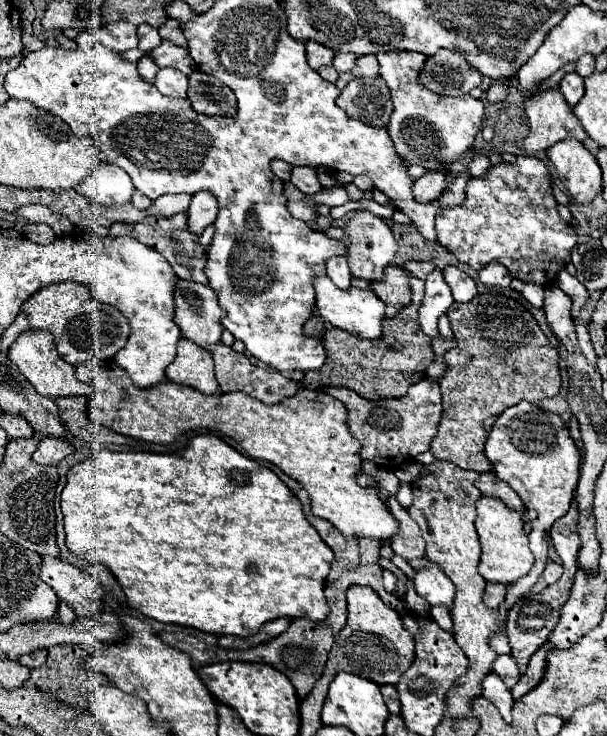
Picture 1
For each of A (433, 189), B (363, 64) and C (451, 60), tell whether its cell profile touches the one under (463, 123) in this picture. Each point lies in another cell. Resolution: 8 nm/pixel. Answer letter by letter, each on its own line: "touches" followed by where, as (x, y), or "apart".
A: touches (438, 169)
B: touches (378, 65)
C: touches (435, 91)

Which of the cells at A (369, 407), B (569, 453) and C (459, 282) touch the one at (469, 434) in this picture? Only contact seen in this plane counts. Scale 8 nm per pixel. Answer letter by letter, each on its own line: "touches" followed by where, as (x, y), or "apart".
A: touches (440, 416)
B: touches (517, 403)
C: touches (467, 301)

